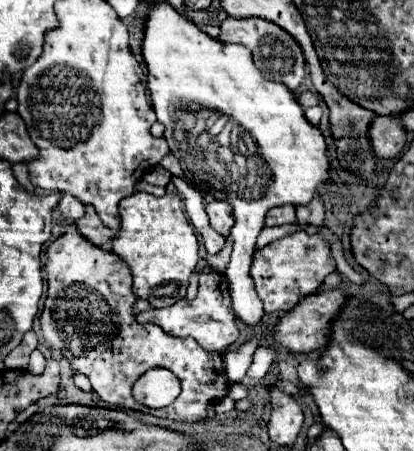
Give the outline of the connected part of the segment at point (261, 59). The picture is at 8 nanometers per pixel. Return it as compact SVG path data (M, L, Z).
M228 17L220 23L218 39L224 43L240 43L240 45L248 47L254 57L254 65L262 71L262 75L270 81L284 83L292 93L298 91L298 87L302 85L302 81L306 77L306 61L304 61L302 47L298 45L296 39L292 39L292 35L288 31L284 31L282 27L278 27L272 21L266 21L260 17L246 17L246 19Z

